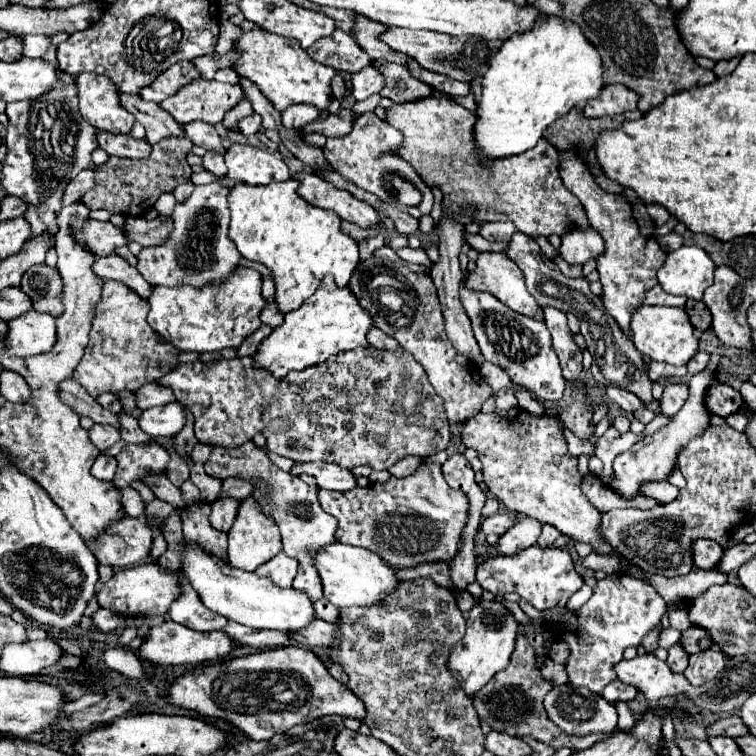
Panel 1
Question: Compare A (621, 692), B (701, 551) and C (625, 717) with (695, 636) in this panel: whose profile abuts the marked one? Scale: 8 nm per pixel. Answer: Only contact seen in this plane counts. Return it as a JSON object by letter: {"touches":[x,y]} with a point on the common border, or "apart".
{"A":"apart","B":"apart","C":"apart"}

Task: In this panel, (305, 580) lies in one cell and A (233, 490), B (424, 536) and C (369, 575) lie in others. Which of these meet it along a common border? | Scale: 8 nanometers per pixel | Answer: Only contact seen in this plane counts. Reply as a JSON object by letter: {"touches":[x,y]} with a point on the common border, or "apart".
{"A":{"touches":[241,479]},"B":{"touches":[329,514]},"C":{"touches":[317,569]}}

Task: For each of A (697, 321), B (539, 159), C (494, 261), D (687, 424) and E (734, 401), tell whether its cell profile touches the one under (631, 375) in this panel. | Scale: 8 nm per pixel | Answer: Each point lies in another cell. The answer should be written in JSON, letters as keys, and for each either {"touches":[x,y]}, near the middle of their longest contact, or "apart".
{"A":"apart","B":{"touches":[525,233]},"C":{"touches":[524,279]},"D":"apart","E":"apart"}

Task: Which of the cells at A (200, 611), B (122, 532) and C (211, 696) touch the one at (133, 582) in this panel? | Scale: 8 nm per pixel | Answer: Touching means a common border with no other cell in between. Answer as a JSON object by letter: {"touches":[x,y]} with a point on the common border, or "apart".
{"A":{"touches":[180,592]},"B":{"touches":[132,566]},"C":"apart"}

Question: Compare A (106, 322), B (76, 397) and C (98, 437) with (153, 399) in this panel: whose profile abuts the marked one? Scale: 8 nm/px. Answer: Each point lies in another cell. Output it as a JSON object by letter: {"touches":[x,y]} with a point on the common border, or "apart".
{"A":{"touches":[143,384]},"B":"apart","C":"apart"}

